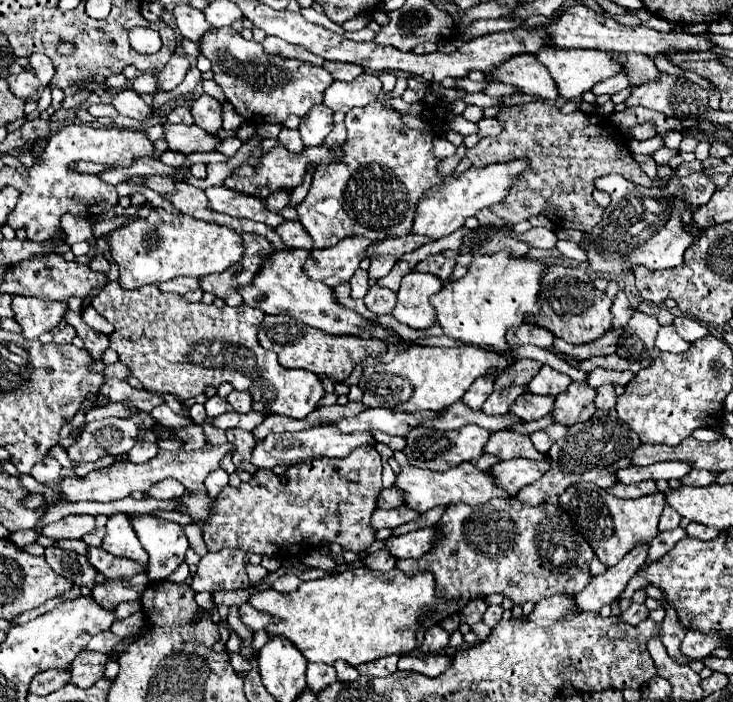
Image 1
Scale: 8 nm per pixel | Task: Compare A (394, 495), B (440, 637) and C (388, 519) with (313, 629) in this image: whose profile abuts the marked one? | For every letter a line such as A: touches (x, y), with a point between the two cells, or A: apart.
A: apart
B: touches (432, 627)
C: apart

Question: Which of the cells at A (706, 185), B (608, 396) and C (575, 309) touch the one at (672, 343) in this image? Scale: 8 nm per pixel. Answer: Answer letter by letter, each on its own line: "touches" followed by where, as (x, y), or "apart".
A: apart
B: apart
C: apart

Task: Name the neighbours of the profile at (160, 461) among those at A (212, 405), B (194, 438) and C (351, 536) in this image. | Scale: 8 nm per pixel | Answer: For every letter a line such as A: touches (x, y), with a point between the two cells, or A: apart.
A: apart
B: touches (193, 449)
C: touches (195, 489)

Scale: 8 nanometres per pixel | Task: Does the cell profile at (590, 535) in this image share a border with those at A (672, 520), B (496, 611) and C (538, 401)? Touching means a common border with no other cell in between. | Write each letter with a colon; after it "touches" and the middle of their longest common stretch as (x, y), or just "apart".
A: touches (659, 518)
B: apart
C: apart

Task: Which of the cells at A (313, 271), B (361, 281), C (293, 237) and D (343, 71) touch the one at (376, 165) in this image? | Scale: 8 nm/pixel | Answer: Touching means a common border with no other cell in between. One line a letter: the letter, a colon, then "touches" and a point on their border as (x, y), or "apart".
A: touches (344, 238)
B: apart
C: touches (306, 232)
D: apart

